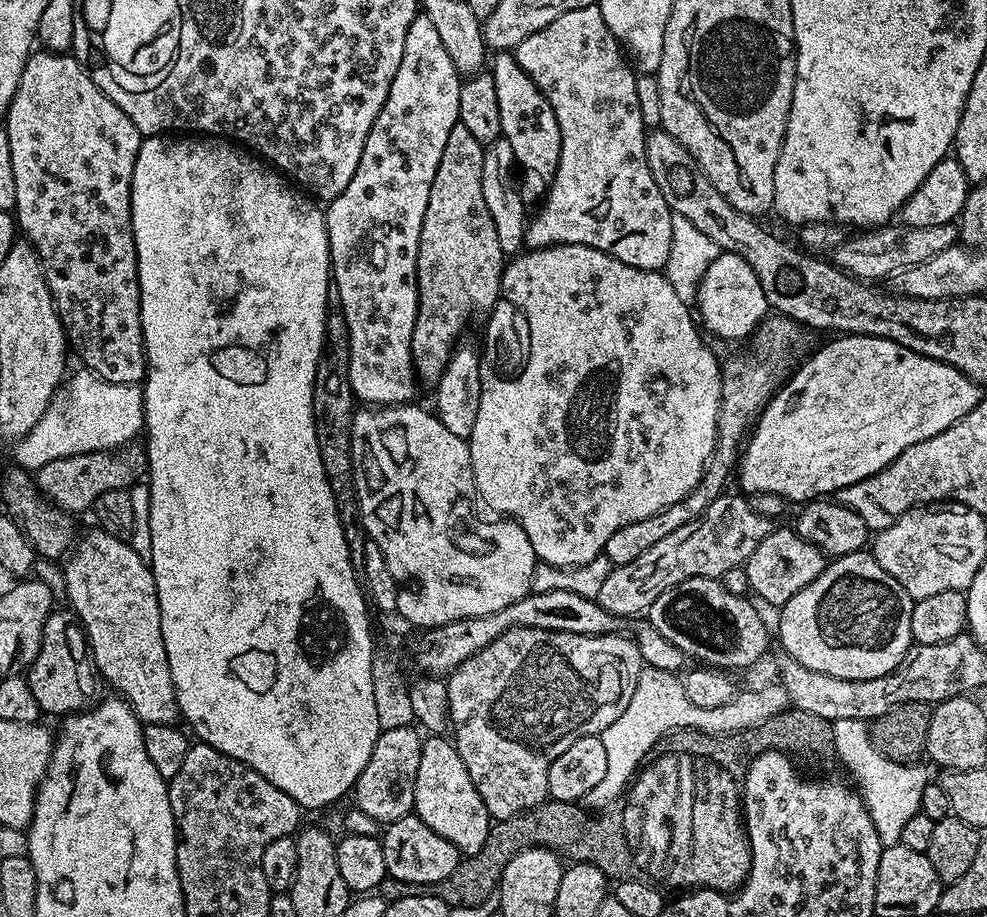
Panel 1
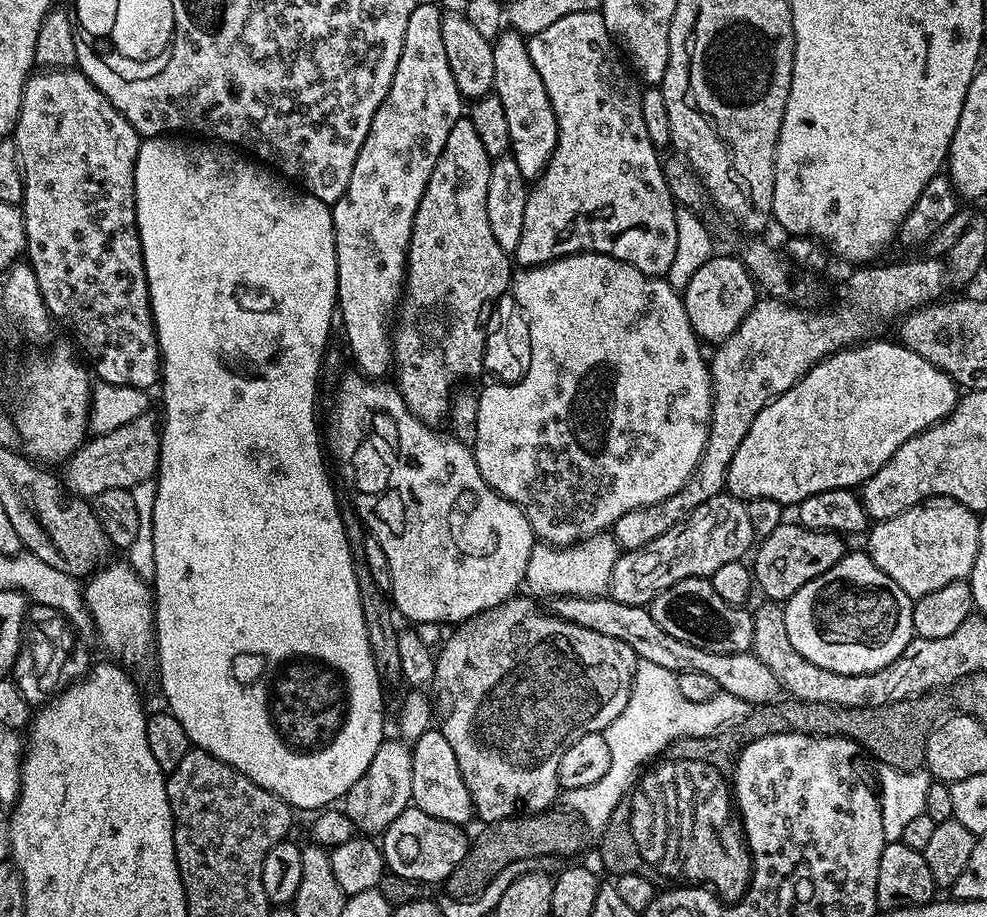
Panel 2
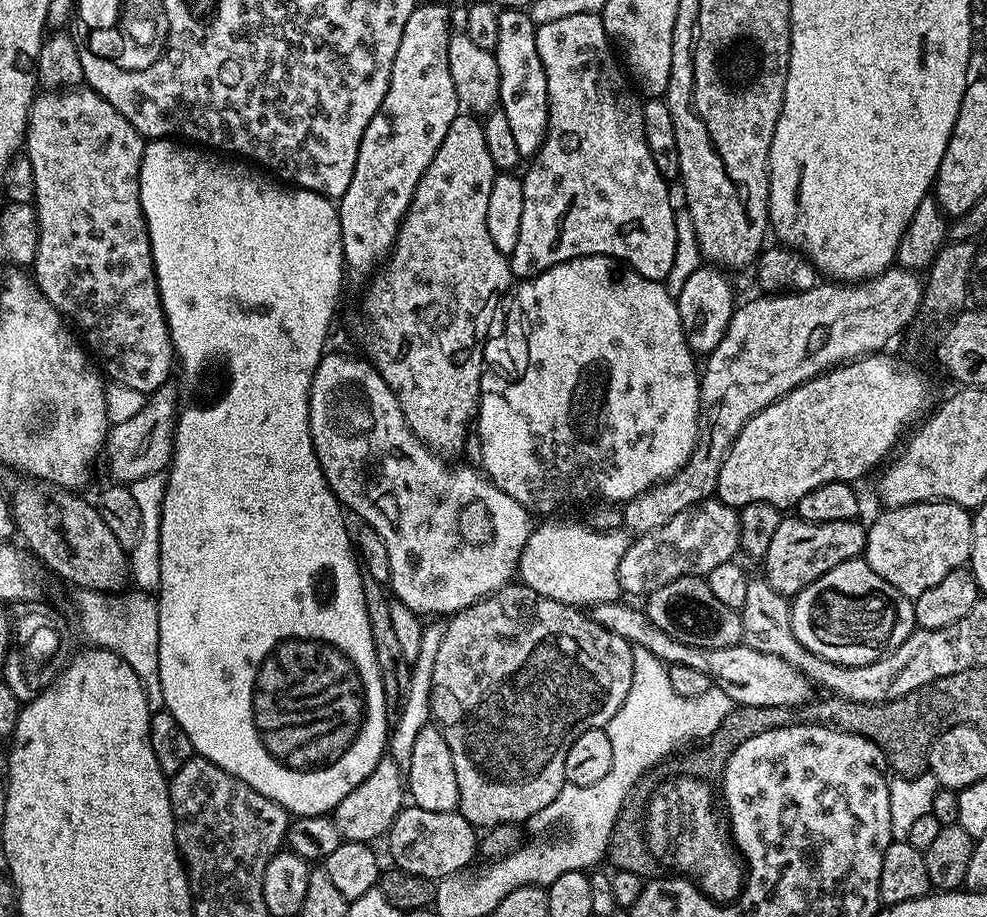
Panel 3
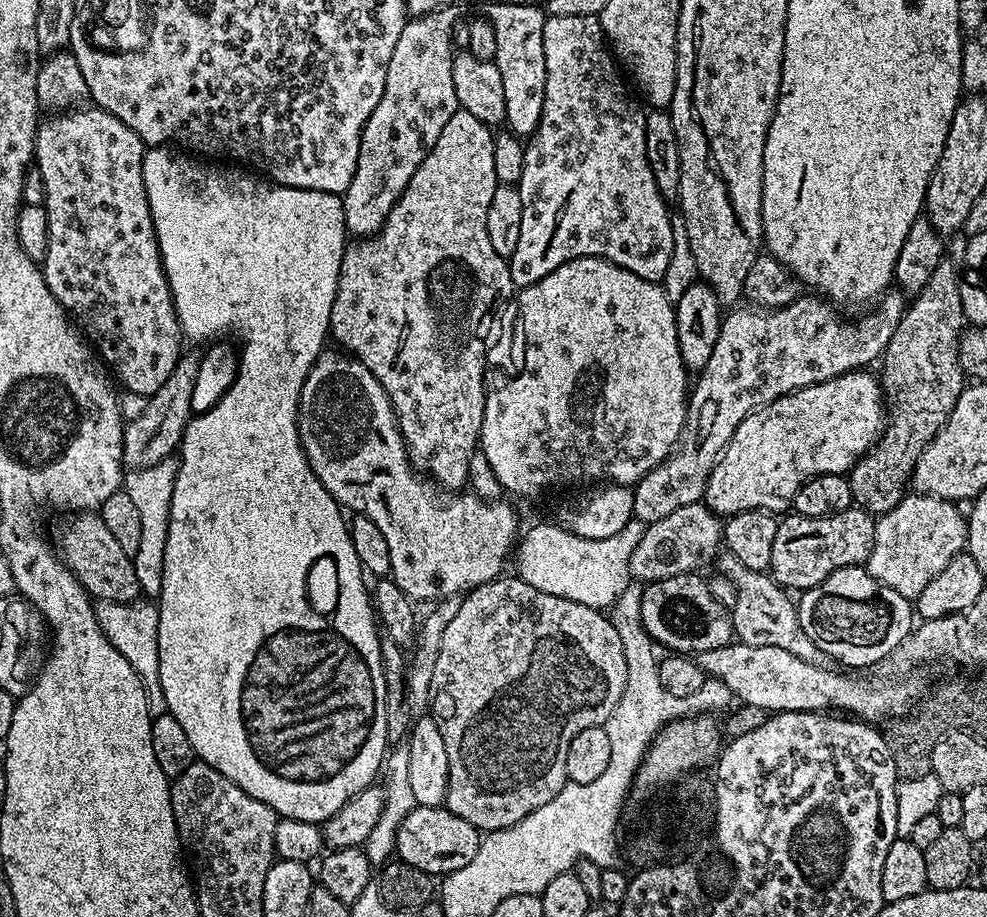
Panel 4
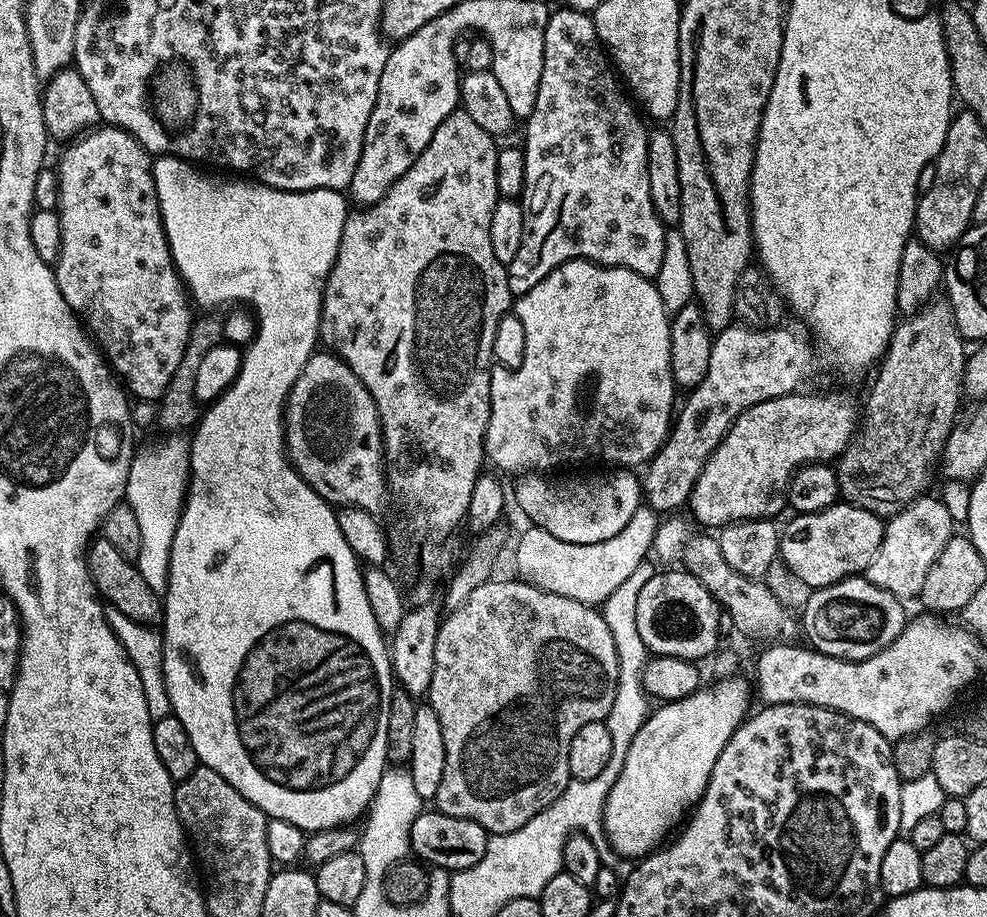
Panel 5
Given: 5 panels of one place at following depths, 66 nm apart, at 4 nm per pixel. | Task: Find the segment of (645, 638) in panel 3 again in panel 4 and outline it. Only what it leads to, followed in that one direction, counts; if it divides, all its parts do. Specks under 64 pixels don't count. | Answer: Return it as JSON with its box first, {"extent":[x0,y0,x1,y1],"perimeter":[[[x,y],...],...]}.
{"extent":[698,642,909,722],"perimeter":[[[733,642],[721,648],[699,653],[698,663],[703,672],[711,679],[726,682],[726,686],[730,686],[733,697],[741,705],[758,706],[768,714],[819,712],[832,709],[839,710],[844,714],[851,714],[853,717],[861,718],[866,722],[880,722],[885,718],[903,716],[909,707],[907,694],[902,689],[895,688],[892,684],[867,684],[866,681],[859,680],[856,677],[859,675],[849,674],[847,671],[837,670],[832,666],[819,668],[810,662],[802,662],[802,658],[790,654],[790,650],[778,650],[778,646],[746,646],[739,642]]]}

